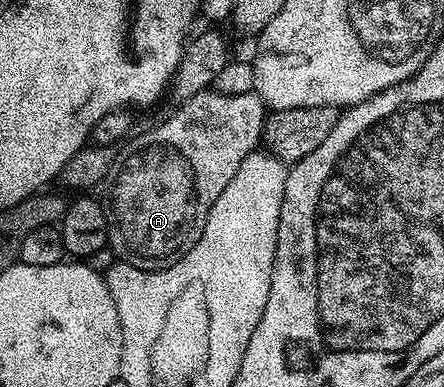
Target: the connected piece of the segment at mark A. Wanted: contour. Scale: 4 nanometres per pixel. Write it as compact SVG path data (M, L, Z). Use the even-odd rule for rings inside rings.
M208 90L199 93L199 95L193 98L182 101L176 108L179 109L177 109L168 120L161 121L156 128L151 128L148 132L141 133L140 136L132 135L130 139L122 145L124 148L121 149L119 153L117 151L114 153L109 169L111 197L105 200L105 231L107 233L107 242L110 251L115 251L114 259L116 261L128 264L134 268L140 268L143 272L163 272L166 268L172 268L175 264L178 264L180 260L184 260L185 257L189 255L193 250L193 246L201 238L203 227L209 218L209 210L213 206L213 202L217 202L221 190L225 190L225 186L229 186L229 182L233 182L233 174L237 174L237 166L241 166L241 162L245 162L245 158L252 155L252 153L258 149L255 147L260 147L261 144L263 121L265 119L265 105L263 101L255 95L254 91L237 94L236 96L222 96L217 91Z

